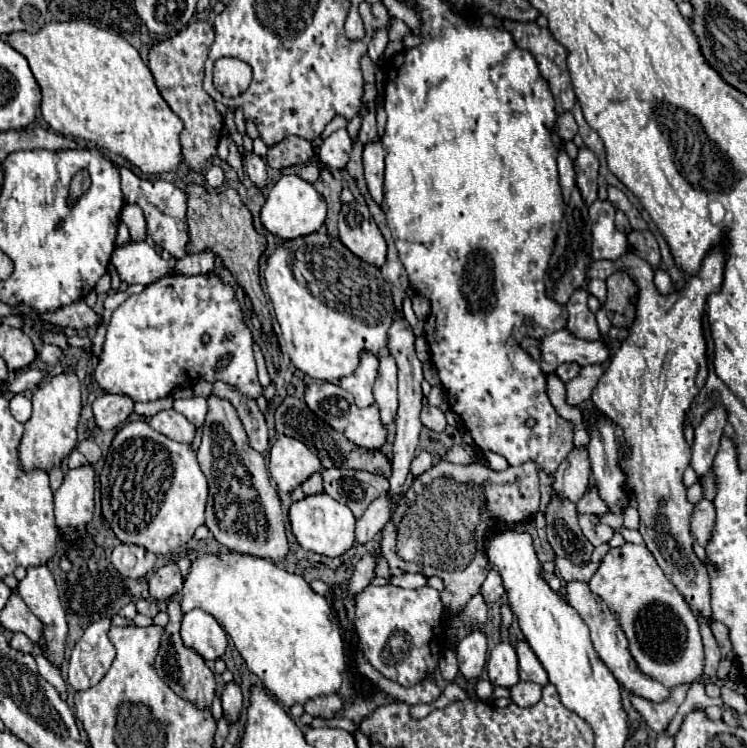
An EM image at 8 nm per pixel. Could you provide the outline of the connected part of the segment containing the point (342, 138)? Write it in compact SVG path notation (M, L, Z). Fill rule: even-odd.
M345 129L335 131L331 137L327 137L319 147L319 159L329 165L331 169L345 169L351 157L353 143Z

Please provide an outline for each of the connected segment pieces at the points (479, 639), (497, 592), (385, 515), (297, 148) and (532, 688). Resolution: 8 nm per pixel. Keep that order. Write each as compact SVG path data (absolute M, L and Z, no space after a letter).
M481 629L467 633L457 645L459 671L465 679L479 679L487 661L487 637Z
M491 571L485 579L485 583L481 585L481 595L485 599L485 603L495 603L501 599L501 595L505 593L503 585L501 585L501 577L497 571Z
M381 495L379 499L375 499L367 511L363 513L363 517L357 519L357 537L355 537L355 543L363 545L371 539L375 539L375 535L385 527L385 523L389 521L393 509L397 505L391 503L391 499L387 495Z
M285 137L285 141L279 141L277 145L269 147L267 151L267 163L271 169L283 169L297 163L307 163L313 157L313 147L307 139L301 137Z
M519 681L511 689L511 701L519 707L531 707L541 699L541 689L543 687L533 681Z

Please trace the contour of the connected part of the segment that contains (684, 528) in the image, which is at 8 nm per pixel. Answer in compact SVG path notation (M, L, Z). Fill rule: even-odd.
M717 247L703 259L701 271L687 277L687 287L667 297L657 293L651 273L645 271L645 261L631 251L617 261L591 261L587 265L587 279L606 280L619 269L633 275L639 285L635 323L593 389L593 405L625 433L619 443L619 465L626 473L627 493L630 499L637 501L641 515L639 531L647 549L653 553L665 577L683 595L691 611L705 617L709 625L713 625L709 617L709 573L693 551L691 515L695 503L689 503L687 487L683 485L683 471L691 461L683 425L685 411L707 379L701 315L707 295L719 291L723 283L723 267L725 251ZM625 449L631 449L629 459L623 459Z

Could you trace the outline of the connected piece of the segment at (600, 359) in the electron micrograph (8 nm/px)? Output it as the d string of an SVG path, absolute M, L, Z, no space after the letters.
M569 329L555 331L541 339L541 367L545 373L555 373L557 365L575 361L579 365L603 365L611 357L611 349L601 341L585 341L569 333Z

